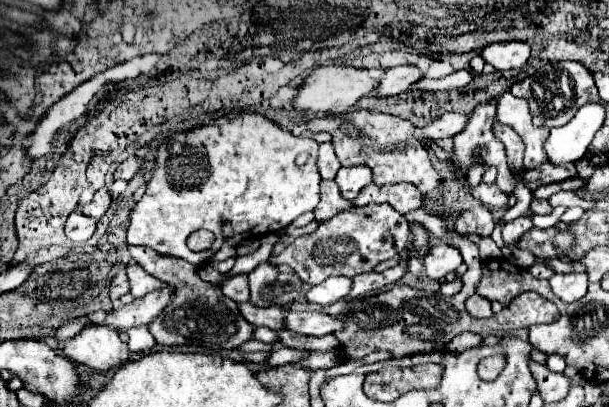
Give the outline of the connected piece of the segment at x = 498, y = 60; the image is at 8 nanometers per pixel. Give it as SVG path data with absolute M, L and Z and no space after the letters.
M523 41L491 43L483 49L481 57L497 71L511 71L511 69L521 69L527 63L527 59L531 57L531 47Z

